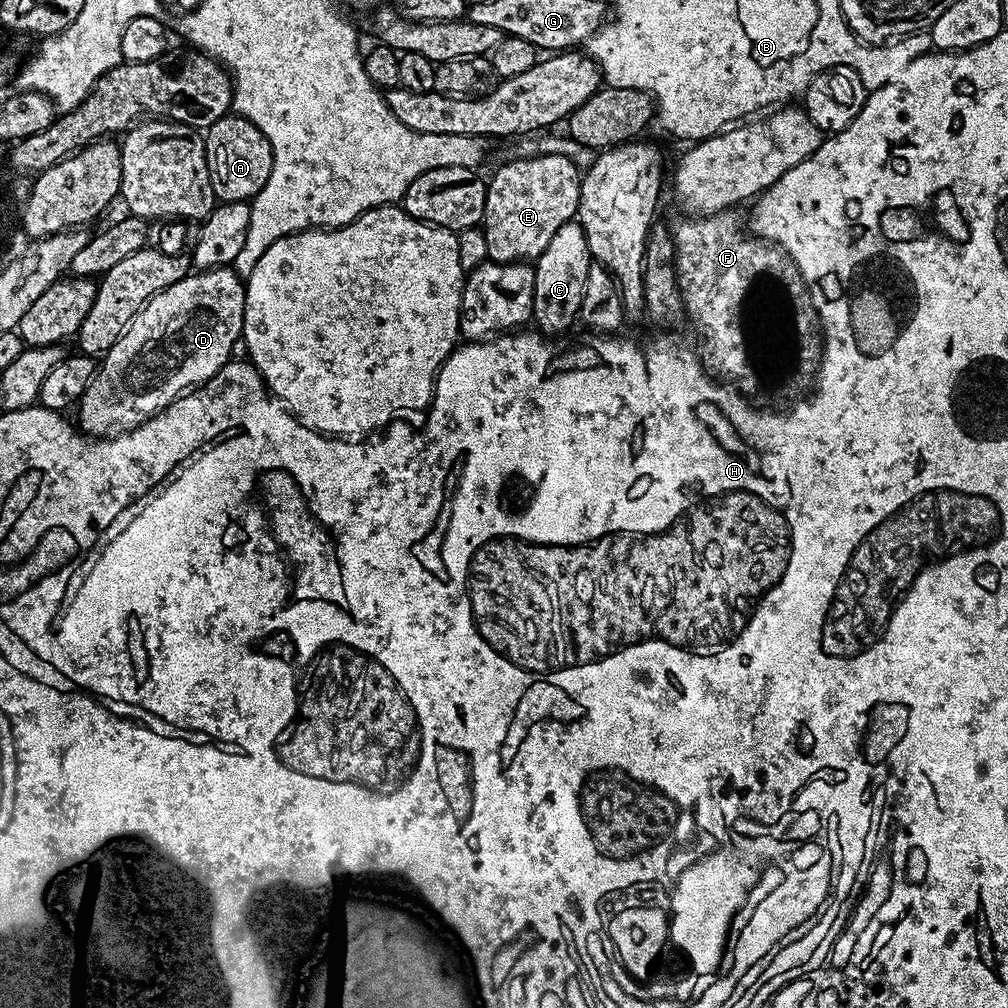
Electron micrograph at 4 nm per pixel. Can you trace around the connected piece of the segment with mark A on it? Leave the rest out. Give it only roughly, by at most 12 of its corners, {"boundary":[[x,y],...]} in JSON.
{"boundary":[[245,116],[204,133],[219,203],[251,202],[272,147]]}

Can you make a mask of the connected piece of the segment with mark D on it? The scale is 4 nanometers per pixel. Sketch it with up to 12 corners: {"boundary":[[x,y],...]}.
{"boundary":[[235,267],[154,294],[75,409],[131,432],[214,378],[242,338]]}

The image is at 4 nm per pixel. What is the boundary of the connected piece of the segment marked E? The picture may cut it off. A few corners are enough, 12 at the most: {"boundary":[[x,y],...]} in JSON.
{"boundary":[[521,155],[487,181],[488,260],[532,262],[580,211],[581,169]]}

